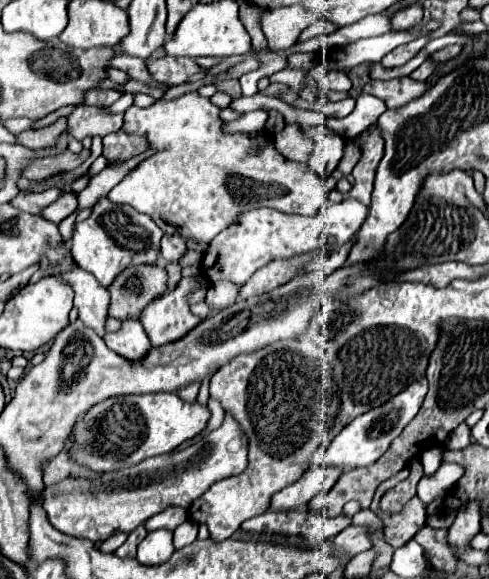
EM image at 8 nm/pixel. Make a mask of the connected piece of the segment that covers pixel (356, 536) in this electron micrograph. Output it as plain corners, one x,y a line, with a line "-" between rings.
349,526
345,532
339,532
333,540
335,548
343,550
347,556
355,556
359,552
365,552
371,548
371,536
373,532
359,528
359,526

